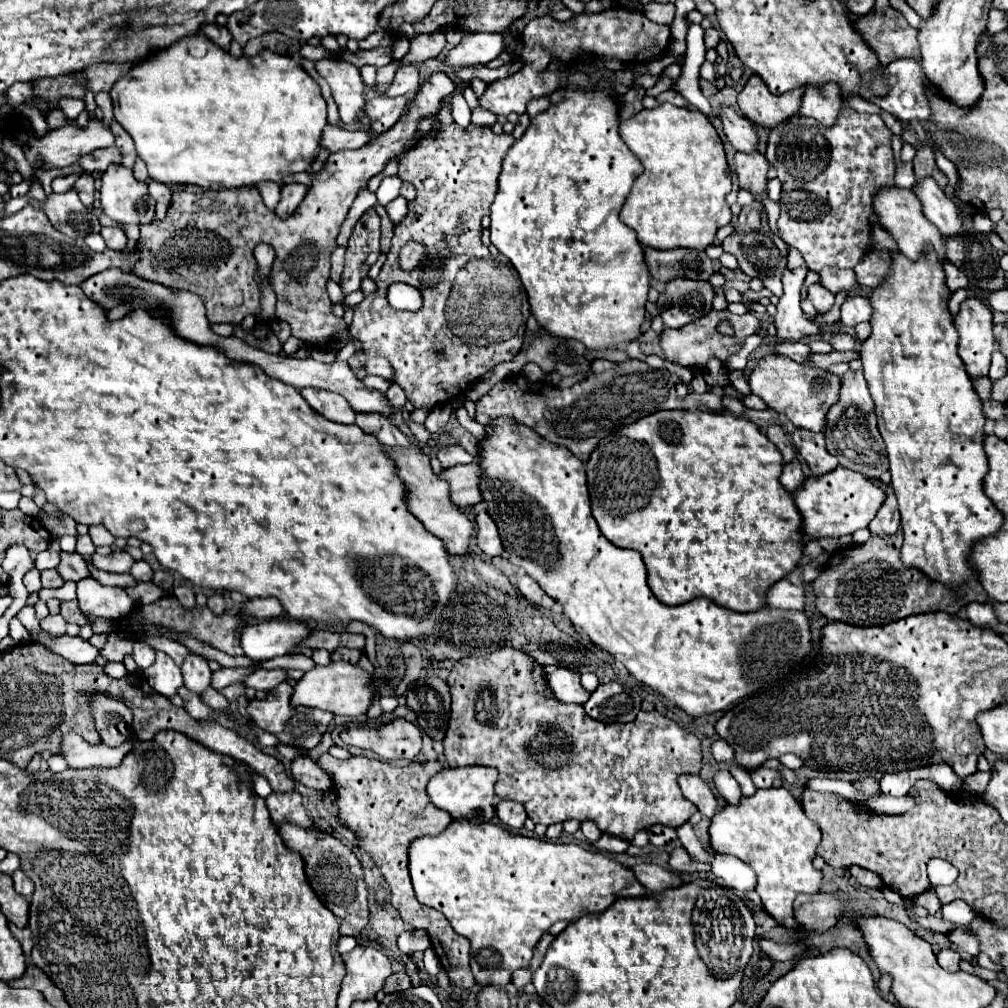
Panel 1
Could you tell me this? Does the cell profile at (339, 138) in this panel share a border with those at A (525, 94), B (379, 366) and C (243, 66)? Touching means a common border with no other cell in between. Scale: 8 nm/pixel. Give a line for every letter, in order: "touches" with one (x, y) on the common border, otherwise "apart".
A: apart
B: apart
C: touches (320, 136)

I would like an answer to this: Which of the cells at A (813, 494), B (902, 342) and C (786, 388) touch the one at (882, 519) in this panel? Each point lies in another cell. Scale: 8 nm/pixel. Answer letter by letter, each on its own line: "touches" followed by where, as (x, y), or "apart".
A: touches (881, 502)
B: touches (897, 505)
C: apart

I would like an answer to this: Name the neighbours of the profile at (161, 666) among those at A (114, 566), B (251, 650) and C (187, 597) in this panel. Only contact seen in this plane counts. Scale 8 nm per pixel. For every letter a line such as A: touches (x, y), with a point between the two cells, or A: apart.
A: apart
B: apart
C: apart

